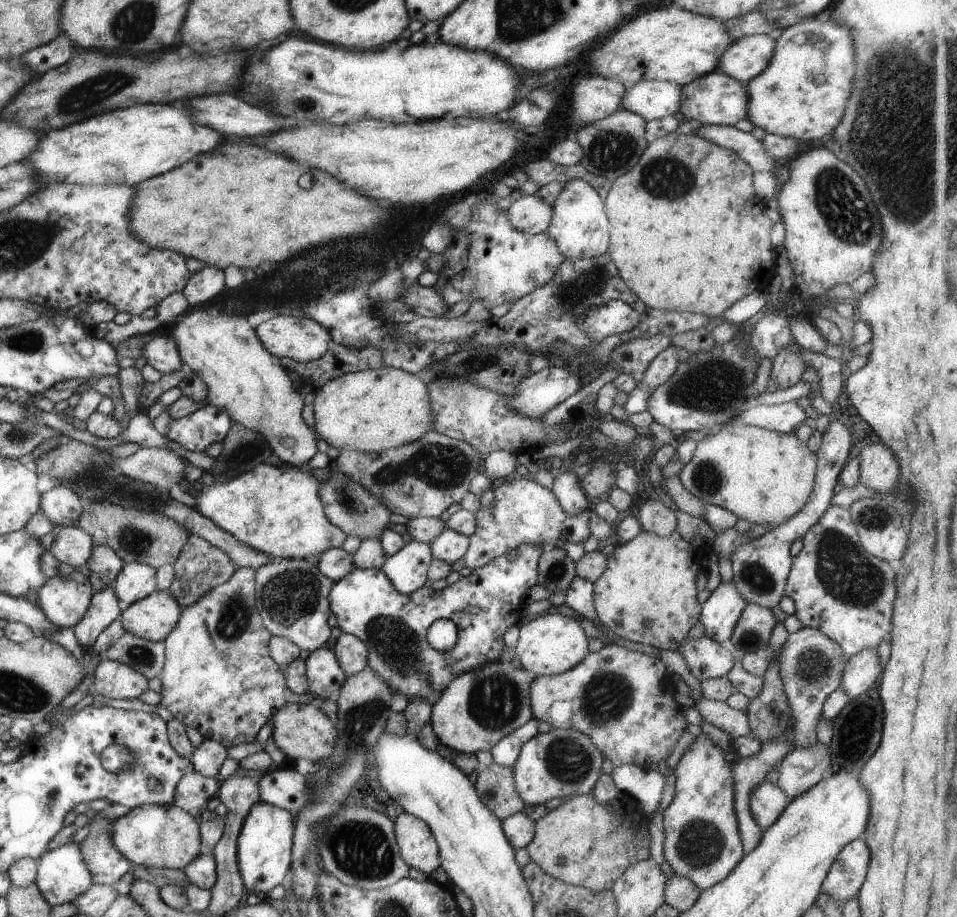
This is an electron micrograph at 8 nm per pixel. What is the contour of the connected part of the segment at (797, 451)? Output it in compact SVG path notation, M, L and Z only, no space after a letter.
M726 424L718 433L697 443L692 460L679 473L684 488L706 505L716 505L751 523L771 523L775 528L788 522L808 500L815 487L817 453L795 433L781 433L754 425Z

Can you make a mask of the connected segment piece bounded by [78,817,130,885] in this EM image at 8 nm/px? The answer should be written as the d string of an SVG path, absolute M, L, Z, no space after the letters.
M99 819L89 825L89 833L82 833L78 839L93 884L112 885L130 870L130 861L113 845L113 822Z

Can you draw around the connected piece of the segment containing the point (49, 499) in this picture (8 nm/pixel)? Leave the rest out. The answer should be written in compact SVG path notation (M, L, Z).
M66 482L44 492L42 512L53 522L54 526L75 526L81 511L80 498Z

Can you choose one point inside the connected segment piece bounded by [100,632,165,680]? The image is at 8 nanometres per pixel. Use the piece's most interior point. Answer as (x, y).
(146, 657)

